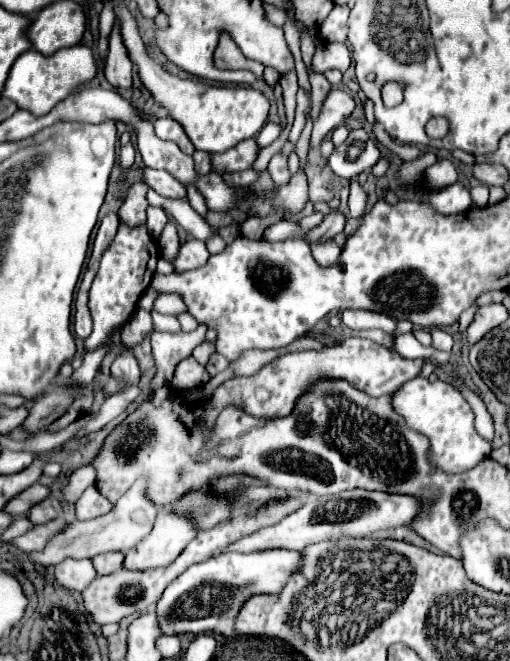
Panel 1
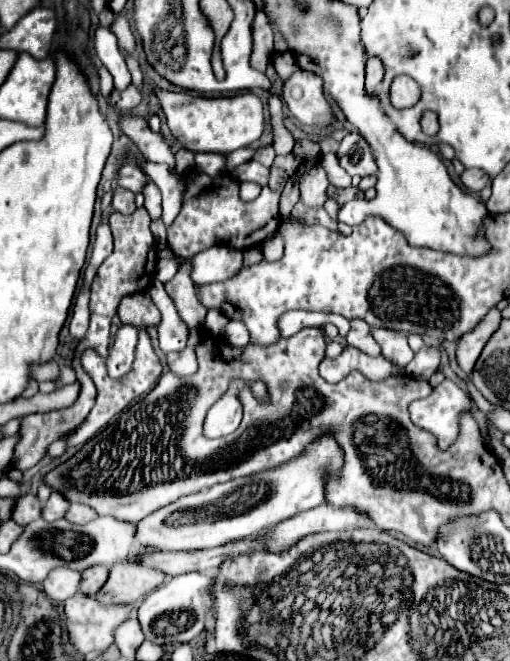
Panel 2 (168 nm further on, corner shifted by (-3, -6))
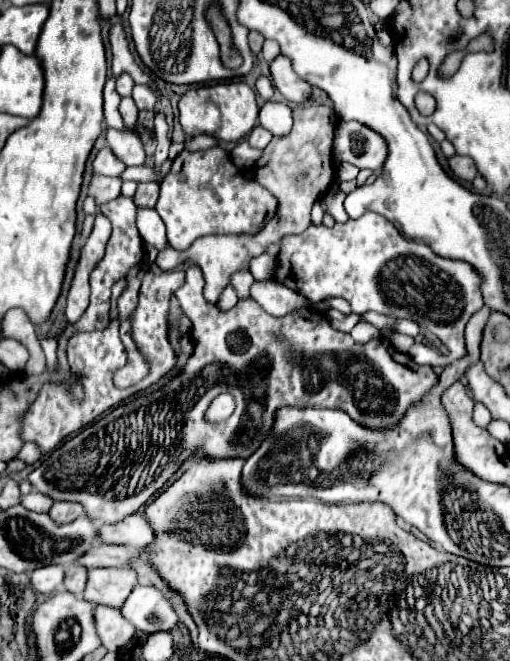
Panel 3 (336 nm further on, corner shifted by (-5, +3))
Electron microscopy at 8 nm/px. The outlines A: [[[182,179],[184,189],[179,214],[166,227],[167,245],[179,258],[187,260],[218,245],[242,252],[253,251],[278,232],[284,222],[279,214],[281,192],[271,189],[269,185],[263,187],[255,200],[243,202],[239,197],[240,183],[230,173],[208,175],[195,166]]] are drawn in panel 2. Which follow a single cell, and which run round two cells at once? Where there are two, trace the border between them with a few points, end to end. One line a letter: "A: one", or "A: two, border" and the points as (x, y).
A: one

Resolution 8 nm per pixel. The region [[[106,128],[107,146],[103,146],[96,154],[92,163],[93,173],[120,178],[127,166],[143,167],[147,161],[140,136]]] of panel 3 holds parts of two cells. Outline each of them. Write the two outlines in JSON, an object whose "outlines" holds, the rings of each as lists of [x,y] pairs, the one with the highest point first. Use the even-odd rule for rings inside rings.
{"outlines":[[[[106,128],[106,144],[119,160],[128,166],[143,167],[147,161],[140,136],[133,132]]],[[[103,146],[92,163],[93,173],[106,177],[120,178],[128,165],[119,160],[117,155],[107,146]]]]}

